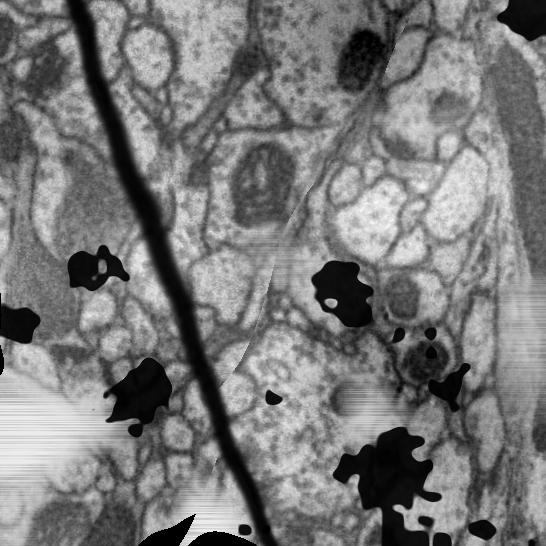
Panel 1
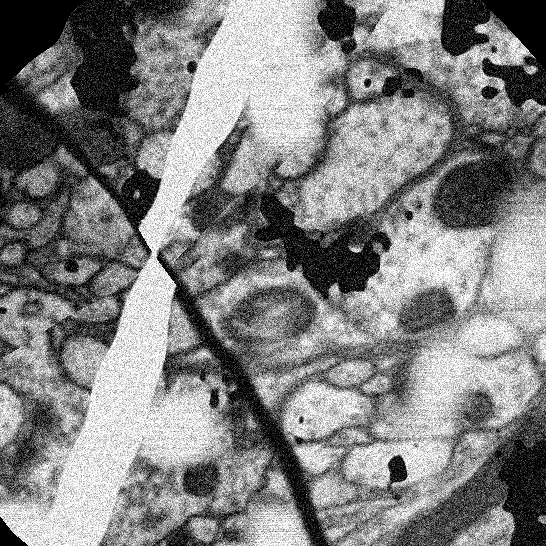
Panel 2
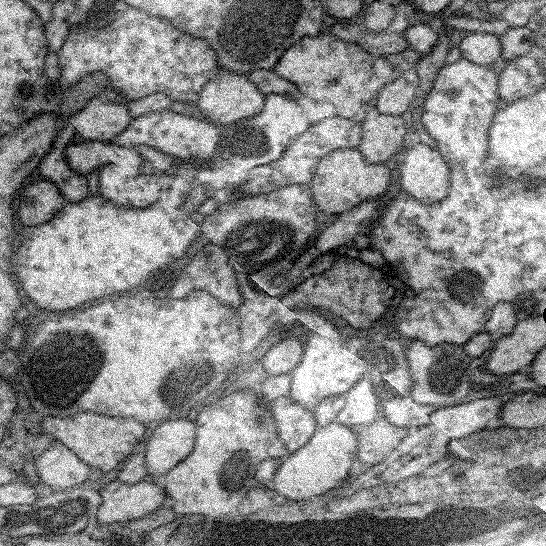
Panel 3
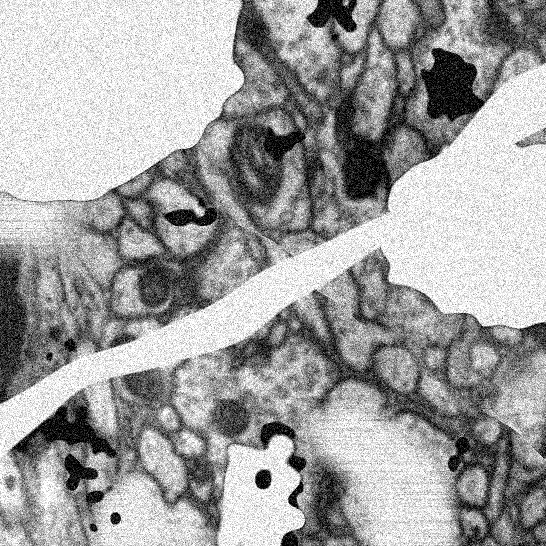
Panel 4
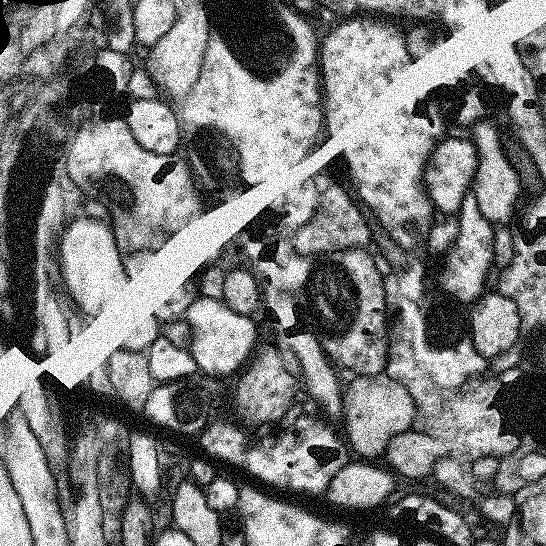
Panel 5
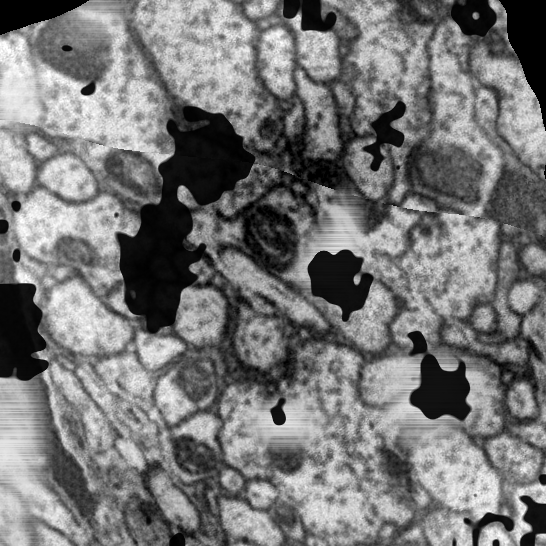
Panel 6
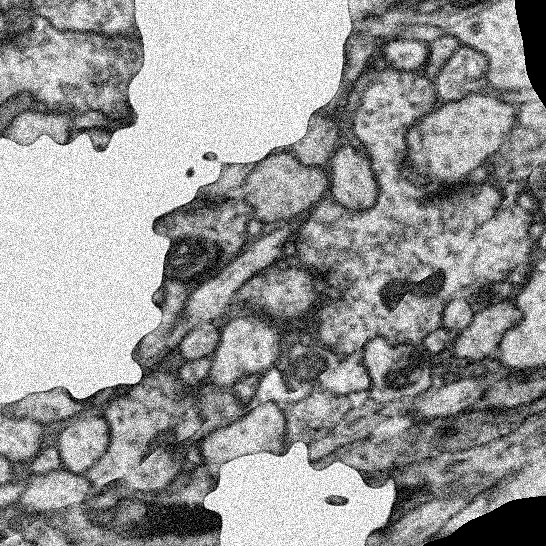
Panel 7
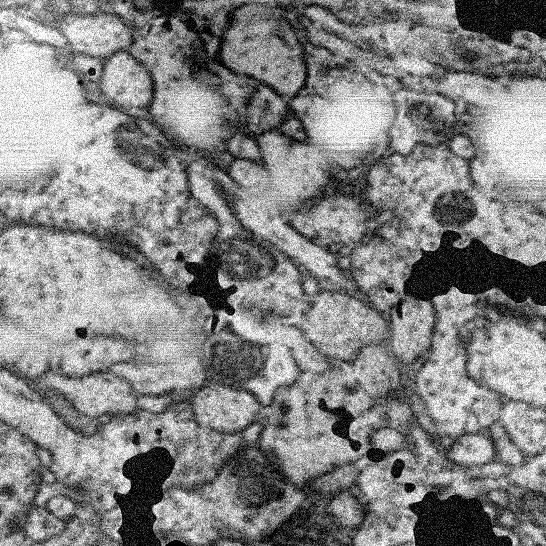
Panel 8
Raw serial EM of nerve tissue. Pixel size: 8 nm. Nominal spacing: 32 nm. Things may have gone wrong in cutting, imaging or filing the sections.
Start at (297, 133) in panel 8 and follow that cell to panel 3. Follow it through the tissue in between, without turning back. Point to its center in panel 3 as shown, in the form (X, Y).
(327, 411)

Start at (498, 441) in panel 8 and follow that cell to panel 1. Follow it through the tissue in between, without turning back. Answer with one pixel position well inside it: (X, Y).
(179, 468)

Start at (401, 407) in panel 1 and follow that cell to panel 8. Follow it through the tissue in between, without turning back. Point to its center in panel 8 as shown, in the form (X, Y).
(463, 147)

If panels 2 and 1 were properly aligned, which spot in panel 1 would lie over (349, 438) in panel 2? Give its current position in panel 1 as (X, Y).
(411, 217)

